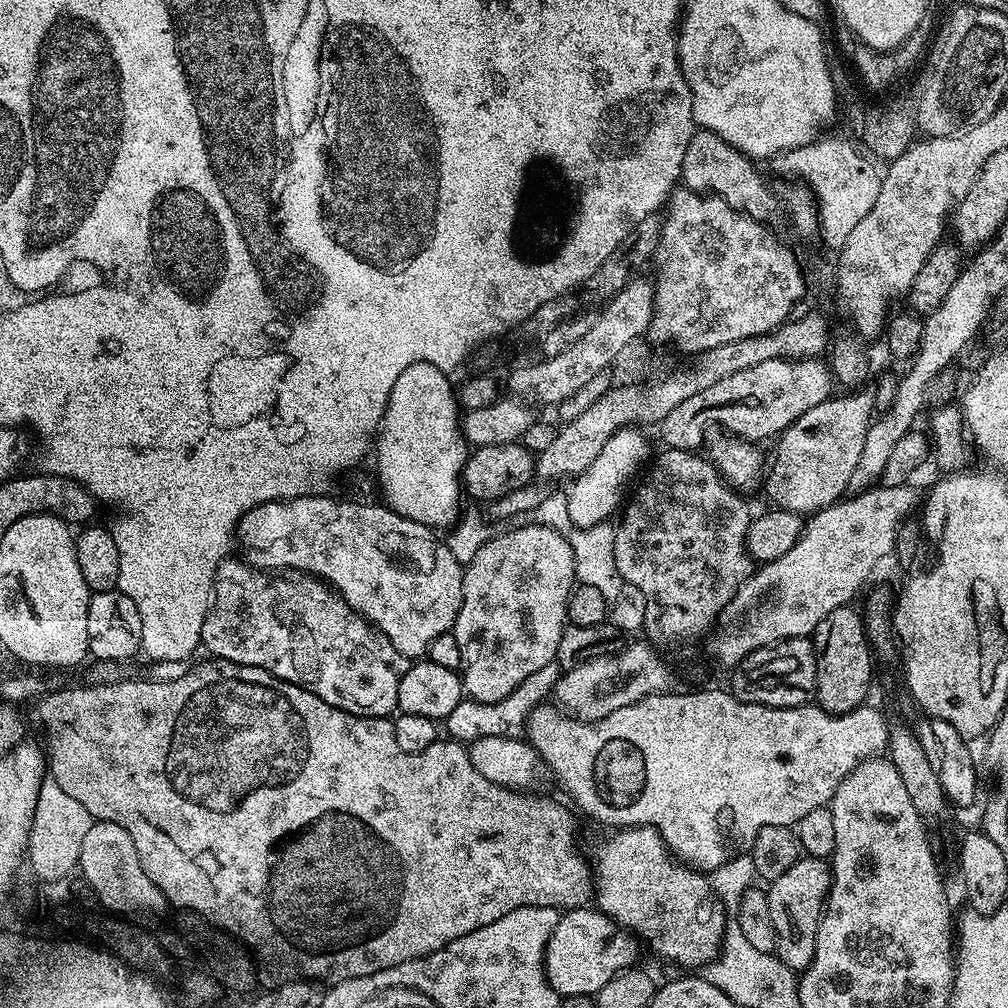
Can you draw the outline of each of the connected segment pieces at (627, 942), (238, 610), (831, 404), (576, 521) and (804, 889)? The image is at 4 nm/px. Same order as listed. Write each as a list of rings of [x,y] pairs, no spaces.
[[[595,907],[573,908],[561,915],[558,926],[554,926],[554,934],[550,934],[548,949],[544,951],[544,972],[550,986],[562,998],[595,997],[610,978],[635,965],[632,963],[640,952],[639,947],[637,937]]]
[[[226,558],[220,563],[219,568],[214,573],[214,599],[209,607],[208,616],[204,619],[204,625],[200,631],[200,638],[203,647],[209,648],[213,657],[221,660],[228,660],[232,664],[245,664],[255,668],[264,668],[270,674],[282,678],[291,684],[297,684],[303,688],[308,688],[318,698],[322,698],[330,706],[341,708],[347,712],[355,712],[365,716],[391,717],[397,711],[398,686],[404,677],[404,671],[410,667],[409,657],[404,656],[385,638],[382,633],[377,632],[364,617],[356,611],[345,600],[340,599],[339,595],[329,585],[316,578],[292,578],[296,580],[275,580],[275,575],[269,574],[264,570],[257,570],[243,559]]]
[[[836,394],[826,402],[818,402],[818,406],[806,410],[806,414],[799,416],[791,426],[780,433],[775,441],[776,457],[770,460],[762,480],[764,492],[772,503],[769,505],[785,512],[815,514],[835,504],[848,492],[850,474],[854,474],[858,460],[862,458],[862,448],[866,446],[866,430],[870,423],[870,415],[868,416],[866,397],[856,396],[860,394],[844,395],[848,396]]]
[[[625,430],[610,437],[606,446],[602,446],[602,454],[598,454],[598,458],[594,458],[588,471],[571,481],[572,489],[567,489],[566,492],[568,513],[570,522],[577,529],[592,528],[595,524],[602,523],[611,512],[619,513],[621,511],[626,500],[626,492],[624,496],[623,488],[627,486],[628,480],[637,479],[636,467],[639,466],[640,460],[649,459],[648,444],[636,432],[639,431]]]
[[[804,856],[782,878],[767,885],[770,922],[774,922],[776,935],[775,955],[793,972],[803,973],[816,953],[816,935],[828,892],[832,888],[832,869],[828,860],[819,860],[813,856]]]

